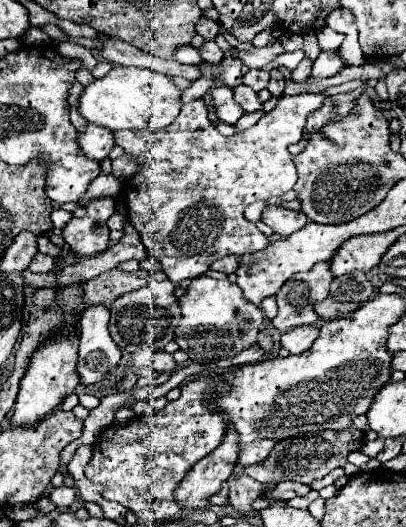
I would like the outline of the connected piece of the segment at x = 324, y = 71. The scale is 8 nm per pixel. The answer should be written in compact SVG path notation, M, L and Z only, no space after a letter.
M322 51L320 57L314 61L312 77L308 79L308 83L320 81L320 79L324 79L324 77L334 77L334 75L340 73L344 67L346 67L346 65L344 65L342 57L338 55L338 51Z

